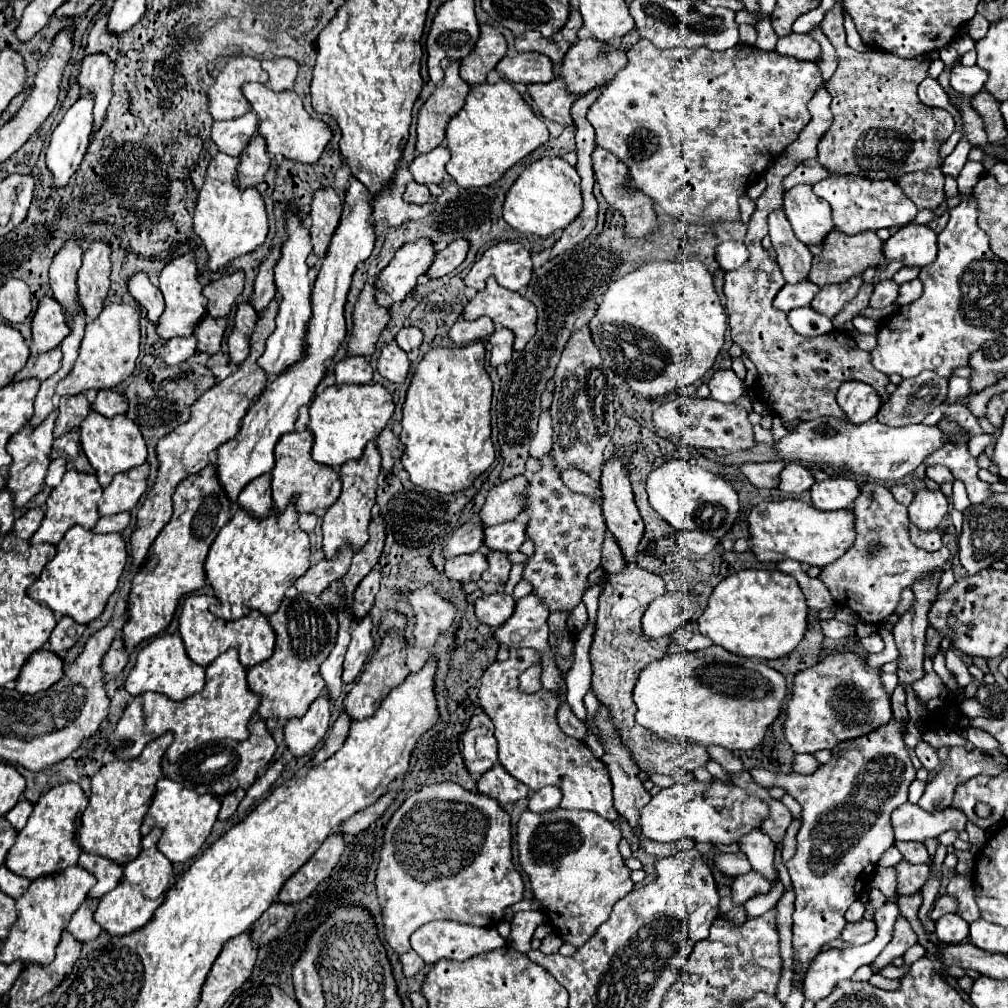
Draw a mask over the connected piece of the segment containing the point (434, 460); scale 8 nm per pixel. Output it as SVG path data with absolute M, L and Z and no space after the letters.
M474 341L464 347L440 347L424 355L412 377L410 389L404 401L404 419L400 441L404 445L402 463L410 473L414 485L422 489L434 489L440 493L456 493L470 487L494 461L494 447L490 441L490 399L492 381L484 369L486 349L482 341Z

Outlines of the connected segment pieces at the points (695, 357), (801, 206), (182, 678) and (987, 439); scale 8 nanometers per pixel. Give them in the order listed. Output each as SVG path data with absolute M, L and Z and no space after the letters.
M690 259L690 261L652 261L652 263L646 263L642 265L640 269L620 277L618 281L614 281L608 291L604 293L602 297L602 303L594 315L594 319L588 323L590 327L590 333L592 333L592 341L594 345L600 349L600 355L602 355L602 361L608 369L612 369L616 375L620 375L634 391L638 391L642 397L662 397L666 395L668 391L672 389L678 389L678 387L686 387L686 385L692 385L696 379L700 379L712 365L714 365L714 359L716 355L720 353L722 345L724 345L724 333L726 333L726 325L728 323L728 317L726 317L726 311L720 303L720 297L714 289L714 279L712 279L712 273L696 259Z
M796 185L790 191L784 193L784 213L794 229L794 235L804 243L804 245L820 245L824 243L826 235L834 229L832 223L832 213L828 207L828 201L820 199L810 185Z
M178 633L160 635L160 637L152 639L138 653L136 665L132 667L132 671L126 679L126 691L134 697L140 693L146 693L146 691L156 691L156 693L168 695L174 701L182 701L182 699L198 693L204 685L206 685L206 669L188 657L186 649L184 649L184 641Z
M982 434L972 437L968 442L970 454L977 458L981 452L983 452L984 449L992 442L992 439L993 436L989 434Z

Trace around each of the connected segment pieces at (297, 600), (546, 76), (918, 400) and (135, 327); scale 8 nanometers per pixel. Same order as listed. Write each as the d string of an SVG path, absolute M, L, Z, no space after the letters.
M300 593L292 599L286 597L278 611L268 617L268 621L276 631L276 647L270 659L248 669L248 687L262 697L262 705L258 707L260 717L300 717L324 689L324 679L320 679L320 663L324 663L336 643L336 611L320 597Z
M520 53L516 57L504 57L496 71L512 83L548 83L554 79L552 61L540 53Z
M922 371L920 375L904 379L898 385L888 403L880 407L876 419L892 427L920 423L946 399L946 393L948 379L942 379L932 371Z
M106 305L102 313L86 325L86 335L80 345L80 355L76 359L70 375L58 383L56 393L60 397L72 397L78 393L86 393L88 389L112 389L118 383L126 381L136 367L138 345L140 345L140 311L130 305Z

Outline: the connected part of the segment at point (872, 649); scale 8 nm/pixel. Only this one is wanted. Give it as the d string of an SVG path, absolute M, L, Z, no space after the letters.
M872 635L872 637L862 639L862 647L864 647L868 653L882 653L882 651L884 651L884 641L882 641L878 635Z

